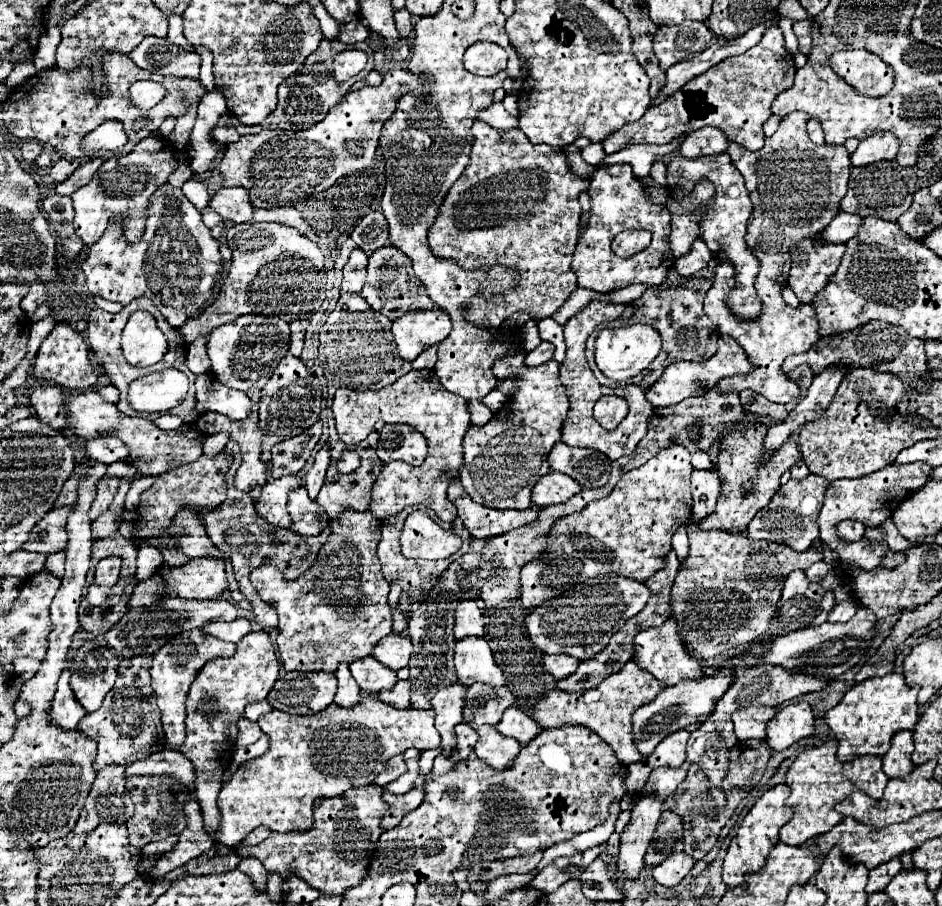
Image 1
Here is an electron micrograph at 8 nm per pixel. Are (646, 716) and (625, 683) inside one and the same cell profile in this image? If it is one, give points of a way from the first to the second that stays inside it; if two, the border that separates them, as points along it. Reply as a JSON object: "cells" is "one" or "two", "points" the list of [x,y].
{"cells":"two","points":[[645,757],[635,747],[631,729],[631,717],[638,708],[652,702],[666,687]]}

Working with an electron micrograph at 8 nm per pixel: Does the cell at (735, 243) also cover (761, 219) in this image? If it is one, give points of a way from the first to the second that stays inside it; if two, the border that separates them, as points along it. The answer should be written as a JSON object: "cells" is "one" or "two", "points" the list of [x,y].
{"cells":"two","points":[[758,293],[755,289],[755,283],[759,274],[760,263],[746,242],[747,223],[753,212],[753,204],[746,190],[744,177],[738,170]]}

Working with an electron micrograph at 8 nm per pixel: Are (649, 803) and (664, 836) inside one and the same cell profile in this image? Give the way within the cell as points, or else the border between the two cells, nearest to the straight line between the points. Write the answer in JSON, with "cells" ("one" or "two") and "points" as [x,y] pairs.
{"cells":"two","points":[[646,866],[644,856],[650,847],[651,837],[656,831],[664,810]]}

